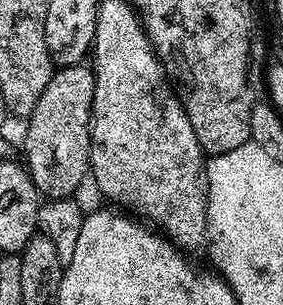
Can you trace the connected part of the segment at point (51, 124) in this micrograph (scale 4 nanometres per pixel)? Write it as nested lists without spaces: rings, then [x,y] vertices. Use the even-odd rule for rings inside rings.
[[[90,65],[64,66],[51,75],[49,84],[37,100],[31,117],[26,119],[27,135],[23,138],[23,154],[28,174],[44,199],[69,198],[88,177],[91,169],[91,105],[95,91],[95,71]]]

